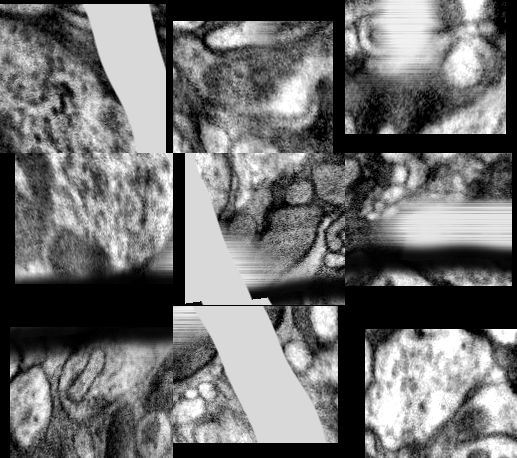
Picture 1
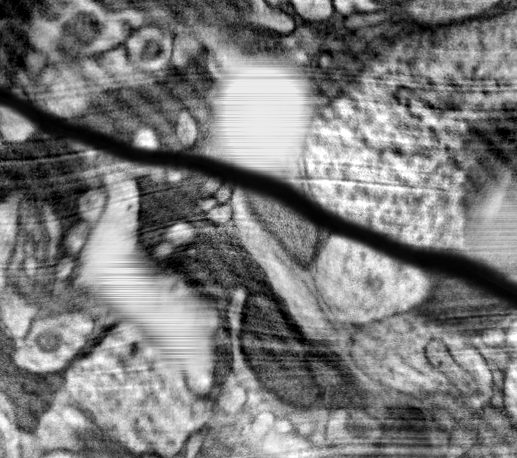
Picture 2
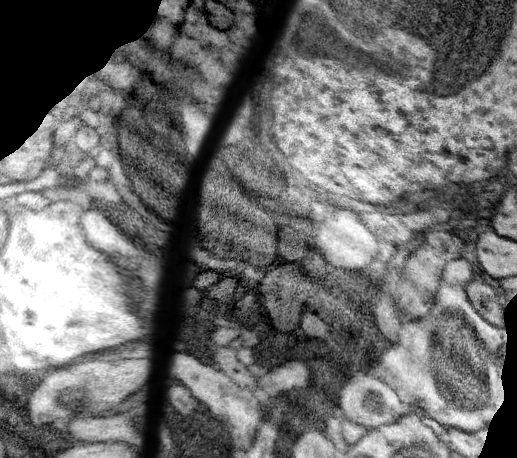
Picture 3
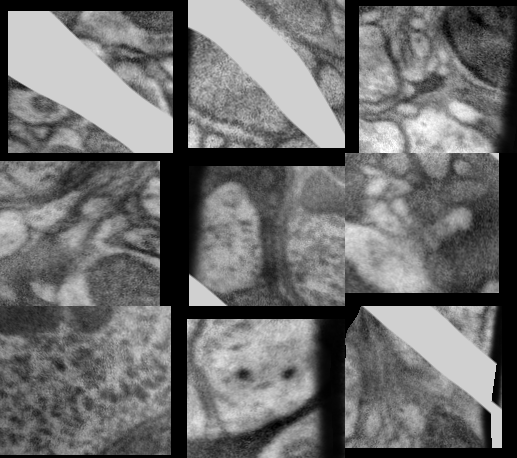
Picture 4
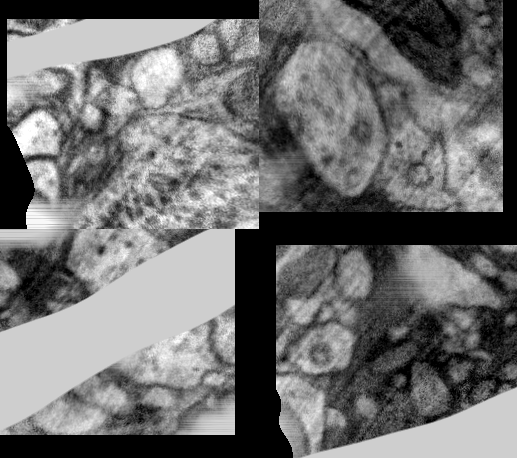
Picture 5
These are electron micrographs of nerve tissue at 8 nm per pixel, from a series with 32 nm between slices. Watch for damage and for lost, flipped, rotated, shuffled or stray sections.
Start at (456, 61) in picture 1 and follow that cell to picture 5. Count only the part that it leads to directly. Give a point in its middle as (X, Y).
(355, 279)

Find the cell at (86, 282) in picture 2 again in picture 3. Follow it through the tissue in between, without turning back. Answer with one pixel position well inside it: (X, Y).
(236, 407)

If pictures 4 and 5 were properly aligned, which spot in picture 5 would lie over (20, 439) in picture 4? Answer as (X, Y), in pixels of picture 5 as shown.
(203, 148)

